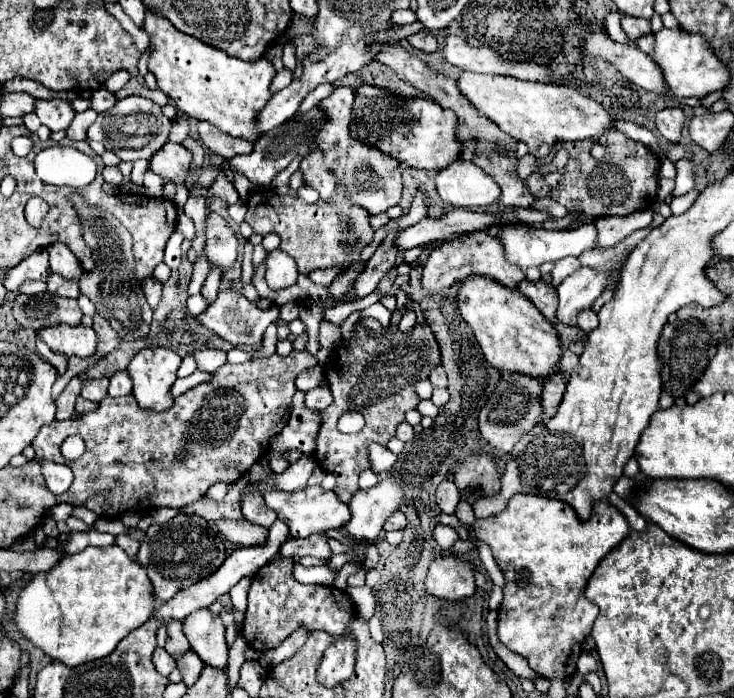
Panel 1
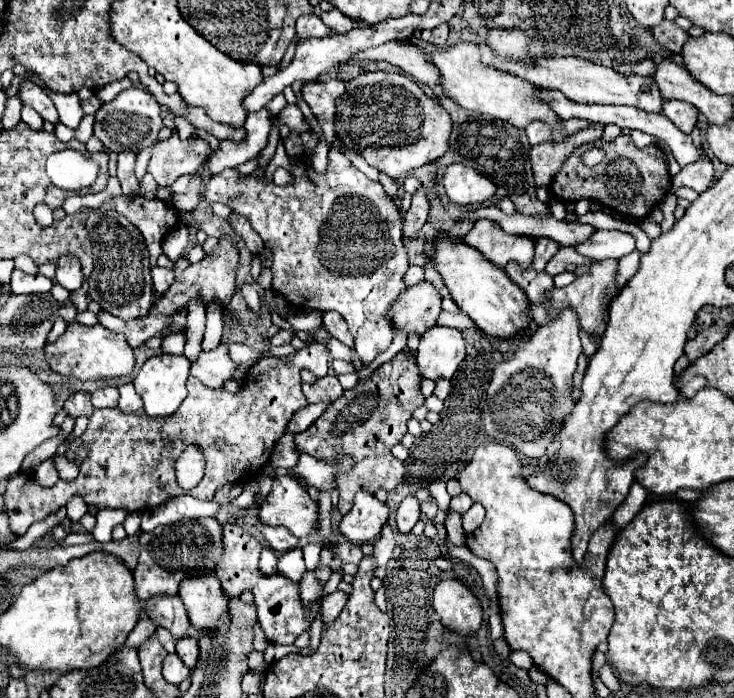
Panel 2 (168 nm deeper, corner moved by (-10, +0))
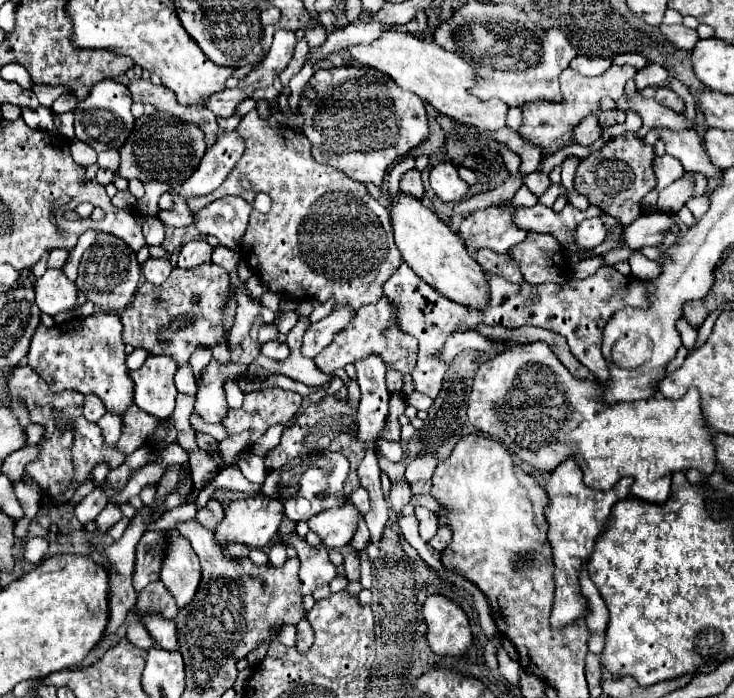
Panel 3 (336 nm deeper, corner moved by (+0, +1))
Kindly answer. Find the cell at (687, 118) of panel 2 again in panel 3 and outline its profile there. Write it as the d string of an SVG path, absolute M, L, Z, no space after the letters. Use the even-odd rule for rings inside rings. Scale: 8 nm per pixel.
M664 86L664 88L660 88L660 90L656 92L654 100L656 100L658 104L662 104L662 106L666 106L666 108L674 110L674 112L678 112L678 114L682 114L682 112L684 112L684 100L682 100L676 92L668 90L666 86Z

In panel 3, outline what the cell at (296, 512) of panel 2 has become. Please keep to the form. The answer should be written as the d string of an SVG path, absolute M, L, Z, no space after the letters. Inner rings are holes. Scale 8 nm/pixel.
M254 494L254 496L242 498L242 500L230 500L228 508L224 510L222 522L214 530L216 544L220 548L224 548L228 544L244 544L250 548L264 548L278 532L280 520L282 520L282 504L274 502L272 498L266 498L264 494Z

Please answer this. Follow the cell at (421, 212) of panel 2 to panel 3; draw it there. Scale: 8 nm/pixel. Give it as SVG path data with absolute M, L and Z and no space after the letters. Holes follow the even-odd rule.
M414 168L414 170L408 170L402 180L400 180L400 190L404 194L414 194L414 198L422 198L424 196L424 186L422 186L422 176L420 172Z

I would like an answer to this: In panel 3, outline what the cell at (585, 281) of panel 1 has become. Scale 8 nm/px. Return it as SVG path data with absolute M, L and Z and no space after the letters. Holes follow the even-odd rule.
M532 342L526 346L514 346L506 354L500 354L480 364L472 382L468 420L482 434L500 440L506 450L510 450L522 462L530 464L536 470L552 472L568 458L574 458L584 472L584 484L588 488L610 490L620 478L632 476L632 494L654 504L662 504L670 496L672 472L690 468L698 468L704 474L714 472L716 458L714 444L710 442L714 432L708 430L704 422L702 408L698 402L698 390L690 388L680 400L648 398L632 404L606 404L602 400L602 386L598 386L596 380L574 378L544 342Z

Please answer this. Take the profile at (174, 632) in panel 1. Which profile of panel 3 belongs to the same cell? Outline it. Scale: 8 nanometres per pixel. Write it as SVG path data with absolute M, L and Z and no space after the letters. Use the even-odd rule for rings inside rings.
M156 580L148 584L140 594L136 602L136 610L140 612L158 612L164 618L176 618L178 606L174 596L168 592L168 588L162 584L162 580Z

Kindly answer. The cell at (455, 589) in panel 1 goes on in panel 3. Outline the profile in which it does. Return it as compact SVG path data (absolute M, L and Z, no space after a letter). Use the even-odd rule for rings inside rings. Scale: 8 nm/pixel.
M430 596L424 602L424 620L428 624L428 646L438 656L462 656L472 632L464 610L444 596Z

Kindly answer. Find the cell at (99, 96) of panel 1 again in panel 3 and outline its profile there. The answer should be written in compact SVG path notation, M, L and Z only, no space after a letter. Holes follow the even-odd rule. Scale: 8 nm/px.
M62 94L60 98L54 100L54 104L52 104L52 112L56 112L56 114L70 112L70 110L74 110L76 102L78 102L78 100L74 98L74 94Z

